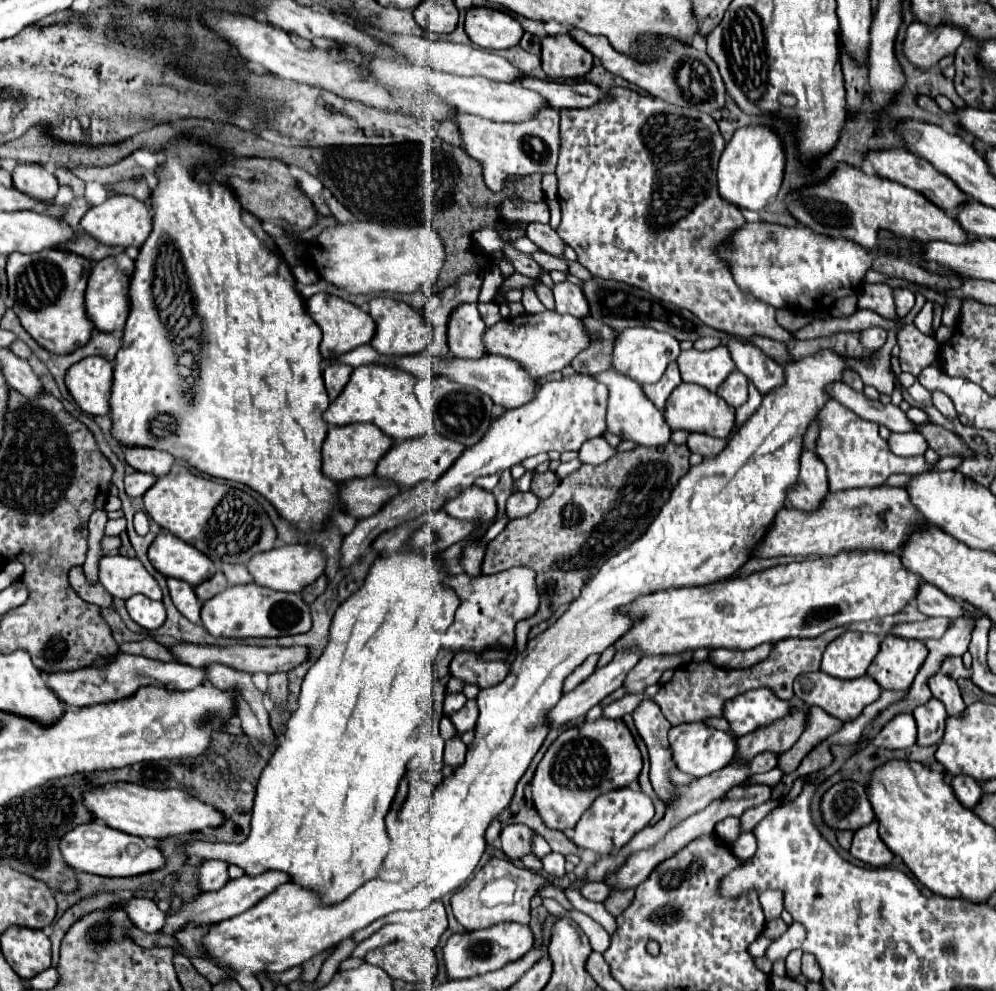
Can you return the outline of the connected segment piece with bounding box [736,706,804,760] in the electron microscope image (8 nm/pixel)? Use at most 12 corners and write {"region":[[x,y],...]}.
{"region":[[804,708],[738,738],[736,760],[782,754],[804,730]]}

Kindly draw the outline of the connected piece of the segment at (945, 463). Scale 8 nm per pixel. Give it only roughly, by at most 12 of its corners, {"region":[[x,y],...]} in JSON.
{"region":[[826,402],[816,454],[830,492],[876,488],[892,474],[956,470],[896,456],[878,424]]}

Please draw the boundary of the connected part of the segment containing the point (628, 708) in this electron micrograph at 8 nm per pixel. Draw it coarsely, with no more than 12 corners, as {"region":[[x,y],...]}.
{"region":[[626,694],[604,706],[604,718],[620,720],[638,708],[644,694]]}

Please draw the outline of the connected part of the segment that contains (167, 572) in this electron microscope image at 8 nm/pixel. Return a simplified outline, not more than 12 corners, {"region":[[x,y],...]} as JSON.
{"region":[[160,532],[150,564],[198,586],[216,568],[194,546]]}

